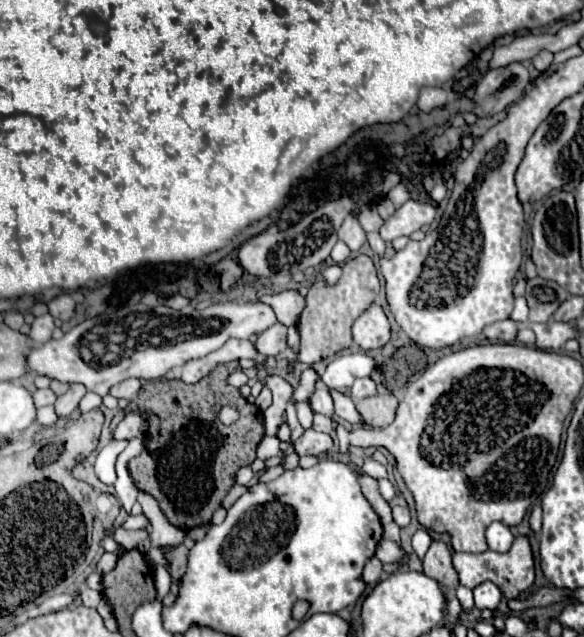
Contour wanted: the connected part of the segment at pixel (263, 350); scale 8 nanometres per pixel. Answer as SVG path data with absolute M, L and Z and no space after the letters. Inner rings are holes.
M277 322L273 328L267 328L263 334L259 334L259 340L255 342L261 358L265 356L277 356L287 348L287 328Z

